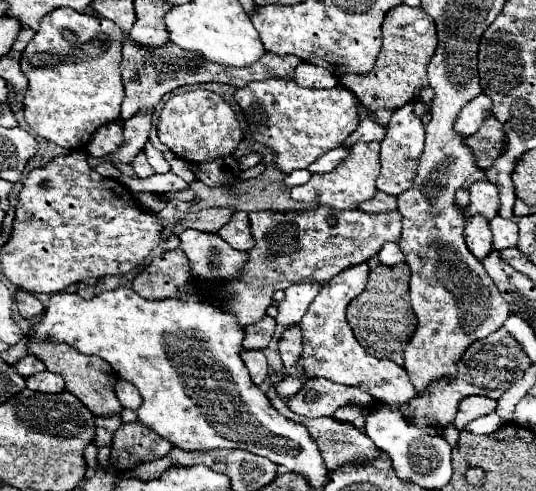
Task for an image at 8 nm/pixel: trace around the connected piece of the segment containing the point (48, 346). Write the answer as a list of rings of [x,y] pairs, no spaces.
[[[40,340],[36,344],[28,342],[28,354],[42,360],[50,372],[58,372],[66,380],[66,390],[72,392],[80,402],[84,402],[90,412],[100,416],[122,412],[122,404],[116,400],[116,394],[112,390],[114,382],[118,380],[118,374],[112,370],[112,366],[106,360],[100,360],[98,356],[80,354],[76,352],[76,348],[68,344],[56,344],[54,340]]]

